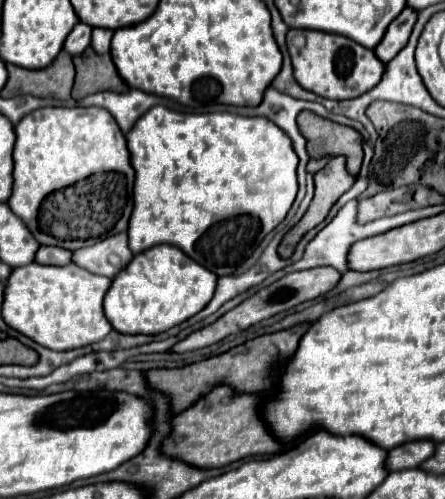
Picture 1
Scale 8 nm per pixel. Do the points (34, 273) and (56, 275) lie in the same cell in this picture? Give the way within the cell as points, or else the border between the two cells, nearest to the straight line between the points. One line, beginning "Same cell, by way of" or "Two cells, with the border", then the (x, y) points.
Same cell, by way of (45, 273)

